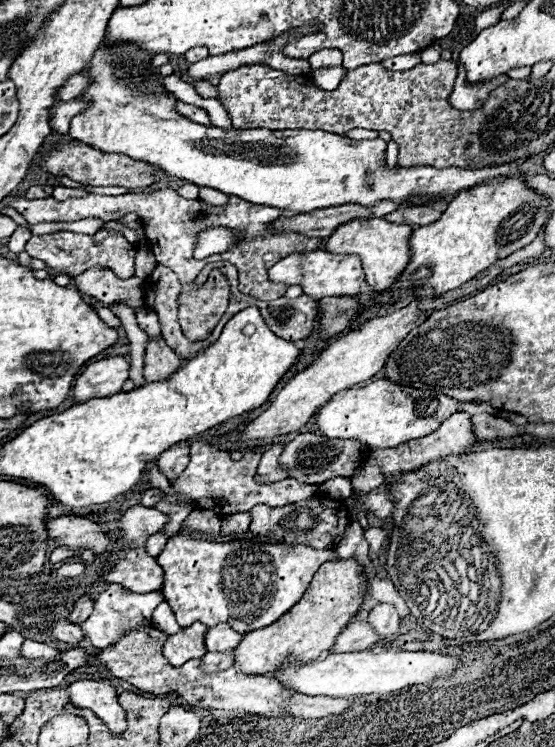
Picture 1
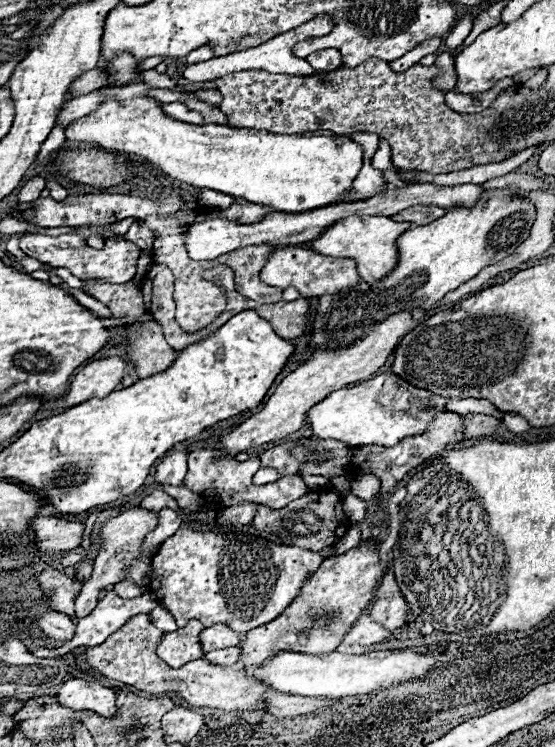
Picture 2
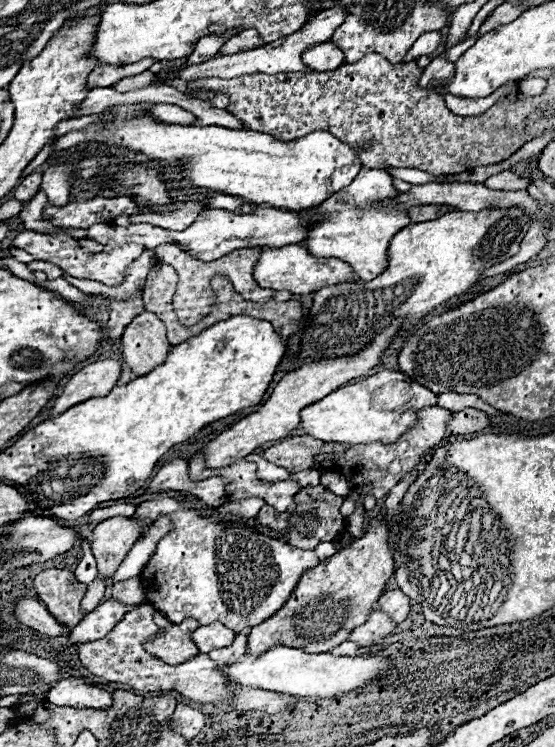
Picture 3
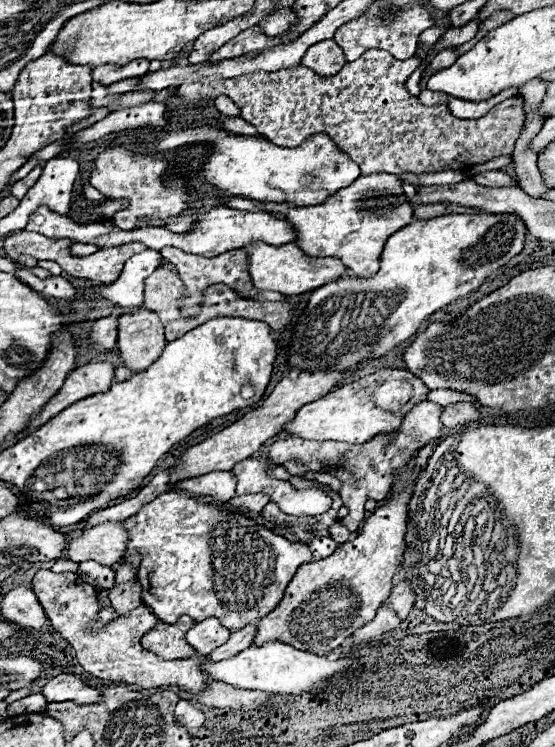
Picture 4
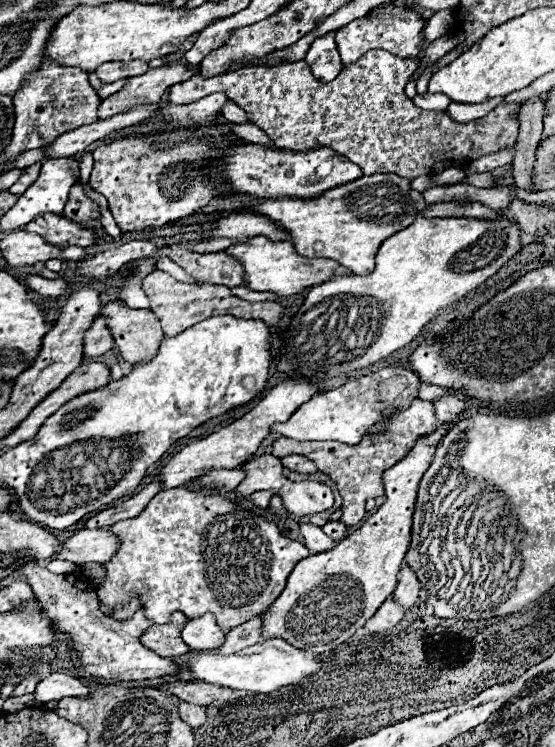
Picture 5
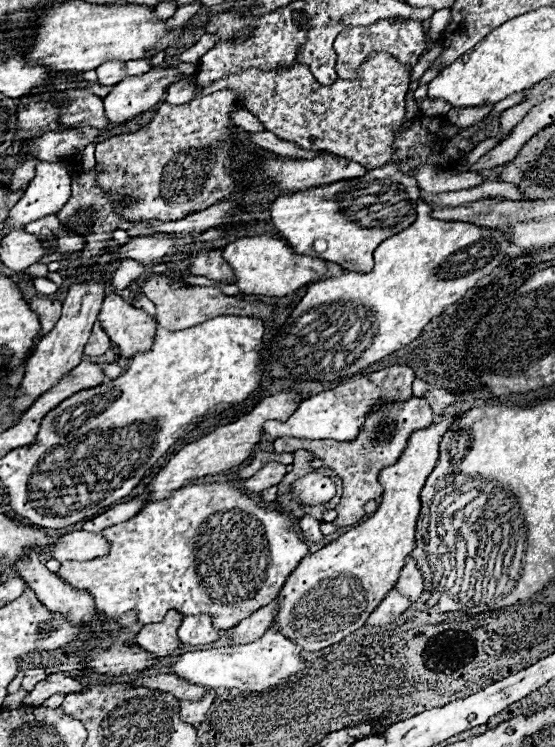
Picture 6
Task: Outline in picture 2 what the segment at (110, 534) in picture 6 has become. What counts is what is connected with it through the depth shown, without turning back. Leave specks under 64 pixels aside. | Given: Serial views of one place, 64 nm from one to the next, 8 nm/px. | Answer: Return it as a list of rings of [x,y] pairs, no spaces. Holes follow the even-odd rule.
[[[154,490],[150,496],[146,496],[146,498],[140,502],[140,508],[142,508],[142,510],[150,510],[150,512],[154,512],[154,514],[158,514],[162,508],[170,508],[170,510],[180,512],[176,500],[174,500],[172,496],[168,496],[166,492],[162,492],[162,490]],[[186,514],[178,532],[166,538],[152,558],[154,580],[150,592],[158,604],[168,608],[178,626],[198,618],[204,626],[222,622],[234,628],[234,632],[244,634],[282,614],[298,596],[304,580],[320,564],[322,556],[318,552],[268,540],[256,540],[252,544],[250,534],[194,528],[194,522]],[[158,574],[160,588],[156,588]]]

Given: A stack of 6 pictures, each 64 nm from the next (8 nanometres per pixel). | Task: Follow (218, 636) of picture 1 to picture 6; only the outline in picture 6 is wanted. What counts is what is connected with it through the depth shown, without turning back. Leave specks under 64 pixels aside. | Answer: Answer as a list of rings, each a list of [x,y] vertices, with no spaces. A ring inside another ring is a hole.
[[[196,614],[196,616],[184,616],[180,628],[178,628],[180,642],[186,644],[210,644],[218,638],[218,630],[212,626],[210,616]]]

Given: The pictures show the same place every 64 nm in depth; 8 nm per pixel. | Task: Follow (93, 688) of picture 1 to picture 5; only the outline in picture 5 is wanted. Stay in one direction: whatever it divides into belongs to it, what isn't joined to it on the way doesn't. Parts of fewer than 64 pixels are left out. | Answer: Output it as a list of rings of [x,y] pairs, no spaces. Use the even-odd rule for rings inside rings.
[[[50,674],[48,678],[44,678],[36,690],[34,690],[34,700],[36,702],[50,702],[50,700],[60,700],[66,696],[88,696],[90,688],[84,686],[82,682],[78,682],[76,678],[68,676],[68,674]]]

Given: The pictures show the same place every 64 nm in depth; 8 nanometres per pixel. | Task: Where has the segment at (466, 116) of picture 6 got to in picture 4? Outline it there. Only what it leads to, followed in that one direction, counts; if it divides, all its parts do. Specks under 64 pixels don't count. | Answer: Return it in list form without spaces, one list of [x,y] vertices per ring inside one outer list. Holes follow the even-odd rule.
[[[510,88],[510,90],[504,90],[504,92],[500,92],[498,96],[488,98],[488,100],[484,100],[484,102],[462,102],[462,100],[450,98],[448,108],[450,108],[452,116],[456,116],[456,118],[460,118],[460,120],[476,120],[476,118],[482,118],[490,108],[494,108],[494,106],[500,104],[502,100],[512,98],[516,92],[518,92],[518,90]]]

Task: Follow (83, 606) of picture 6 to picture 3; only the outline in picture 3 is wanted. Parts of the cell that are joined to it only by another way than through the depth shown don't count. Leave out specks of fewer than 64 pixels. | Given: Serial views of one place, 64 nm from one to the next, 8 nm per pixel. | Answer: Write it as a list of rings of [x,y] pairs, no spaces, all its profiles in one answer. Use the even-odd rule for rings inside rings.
[[[56,568],[42,570],[34,578],[34,588],[38,600],[46,604],[48,612],[58,622],[62,622],[68,632],[72,632],[72,628],[80,624],[82,616],[86,616],[86,612],[82,612],[80,608],[80,600],[82,594],[86,594],[88,586],[78,582],[74,572]],[[142,604],[142,606],[126,612],[126,616],[120,620],[120,624],[116,624],[102,640],[76,644],[80,662],[84,664],[84,668],[88,668],[94,676],[106,678],[108,682],[122,682],[122,684],[134,686],[136,690],[142,690],[142,692],[176,690],[184,698],[188,698],[192,702],[198,702],[198,704],[218,706],[218,704],[226,702],[228,692],[236,684],[232,684],[220,672],[218,662],[210,660],[206,654],[198,654],[192,660],[186,660],[184,664],[170,666],[170,664],[164,664],[160,658],[156,658],[154,654],[150,654],[142,648],[142,642],[146,638],[156,636],[160,632],[160,628],[154,624],[152,616],[154,616],[154,608],[150,604]]]

